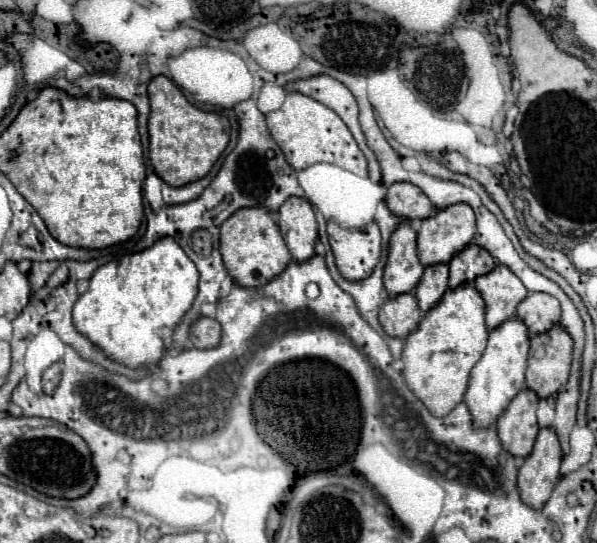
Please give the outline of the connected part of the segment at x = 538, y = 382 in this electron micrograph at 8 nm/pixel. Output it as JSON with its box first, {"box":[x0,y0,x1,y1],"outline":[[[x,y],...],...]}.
{"box":[527,324,573,398],"outline":[[[561,324],[531,338],[529,366],[527,366],[527,388],[537,392],[539,398],[557,394],[569,378],[573,356],[573,338]]]}

